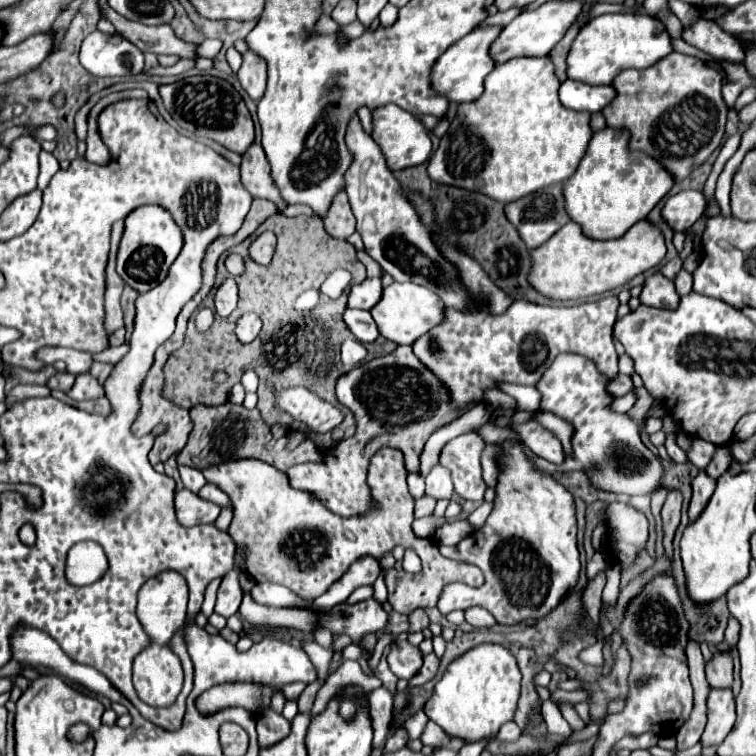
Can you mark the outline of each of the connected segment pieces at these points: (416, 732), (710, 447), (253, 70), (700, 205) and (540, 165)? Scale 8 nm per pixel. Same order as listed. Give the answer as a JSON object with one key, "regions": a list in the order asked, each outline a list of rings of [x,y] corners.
{"regions":[[[[421,709],[415,711],[415,713],[403,723],[403,727],[409,731],[409,739],[417,739],[417,737],[421,737],[421,733],[423,733],[427,721],[429,721],[429,717],[427,717]]],[[[693,439],[689,451],[687,451],[687,459],[689,463],[693,463],[697,469],[705,469],[713,457],[713,451],[715,451],[715,445],[713,443],[707,443],[703,439]]],[[[247,51],[243,55],[243,65],[237,71],[237,77],[239,77],[243,89],[247,91],[247,95],[255,103],[259,103],[263,99],[265,85],[267,85],[267,65],[265,65],[265,61],[257,53]]],[[[681,191],[667,199],[661,217],[673,231],[689,229],[705,211],[705,197],[699,191]]],[[[517,57],[503,65],[497,65],[485,79],[483,95],[475,101],[459,105],[457,115],[449,125],[449,131],[441,137],[437,151],[429,159],[429,177],[441,185],[481,191],[483,195],[499,203],[511,203],[525,197],[527,193],[549,187],[551,183],[563,183],[565,179],[569,179],[591,139],[591,115],[565,109],[559,103],[557,89],[559,79],[553,73],[553,63],[549,57]]]]}

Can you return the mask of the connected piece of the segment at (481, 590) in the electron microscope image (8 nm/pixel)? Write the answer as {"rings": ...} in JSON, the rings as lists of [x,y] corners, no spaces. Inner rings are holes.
{"rings":[[[503,443],[503,465],[495,507],[487,523],[475,535],[453,547],[439,547],[441,555],[473,563],[485,575],[481,587],[449,583],[437,601],[437,609],[443,615],[453,609],[479,605],[501,625],[517,625],[527,619],[537,621],[547,617],[579,583],[581,561],[571,493],[553,477],[537,473],[519,443]]]}

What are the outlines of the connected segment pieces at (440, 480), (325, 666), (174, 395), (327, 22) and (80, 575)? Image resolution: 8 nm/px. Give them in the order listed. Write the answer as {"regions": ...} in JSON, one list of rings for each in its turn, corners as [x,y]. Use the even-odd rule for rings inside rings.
{"regions":[[[[435,465],[431,469],[431,473],[427,475],[425,479],[427,483],[427,489],[425,489],[425,495],[433,497],[435,501],[441,501],[441,499],[451,499],[453,495],[453,487],[451,487],[451,477],[449,477],[449,471],[441,465]]],[[[309,641],[309,643],[303,643],[303,649],[307,651],[307,655],[311,657],[313,665],[317,667],[317,679],[319,681],[325,681],[327,675],[329,675],[329,667],[331,667],[331,651],[319,647],[315,641]]],[[[281,213],[271,215],[257,231],[255,237],[271,229],[277,235],[277,249],[269,265],[257,265],[251,259],[245,259],[245,273],[235,275],[235,283],[239,285],[239,303],[237,309],[229,317],[215,317],[215,323],[209,331],[197,333],[195,323],[189,321],[183,345],[173,351],[163,367],[165,373],[165,387],[163,395],[179,405],[179,407],[193,407],[197,403],[203,405],[219,405],[225,403],[231,387],[239,383],[245,371],[255,371],[263,379],[271,377],[275,391],[283,391],[289,387],[305,387],[313,391],[323,401],[329,401],[335,407],[341,407],[335,399],[335,379],[345,371],[341,363],[341,345],[351,331],[343,321],[343,311],[347,309],[347,293],[339,299],[331,299],[327,295],[319,295],[319,303],[311,311],[297,311],[295,299],[307,291],[317,289],[327,279],[327,275],[335,269],[347,269],[353,273],[353,283],[365,281],[365,267],[357,259],[357,251],[351,243],[331,239],[323,231],[323,223],[319,217],[285,217]],[[245,313],[257,313],[263,321],[263,329],[259,337],[247,345],[239,343],[233,333],[235,321]],[[305,325],[307,331],[301,331]],[[213,371],[225,371],[229,379],[223,385],[211,383]]],[[[322,14],[315,25],[315,32],[329,35],[339,30],[339,25],[328,15]]],[[[83,541],[69,549],[65,575],[67,575],[67,581],[71,581],[71,585],[84,586],[94,583],[107,569],[108,560],[99,543]]]]}

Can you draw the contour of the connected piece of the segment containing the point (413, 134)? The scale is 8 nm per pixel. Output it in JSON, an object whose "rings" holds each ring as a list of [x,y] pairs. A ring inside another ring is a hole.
{"rings":[[[383,105],[371,111],[373,115],[373,141],[381,147],[383,157],[387,161],[387,167],[391,171],[421,165],[431,155],[431,139],[425,131],[425,127],[419,123],[419,119],[407,111],[403,111],[397,105]]]}

